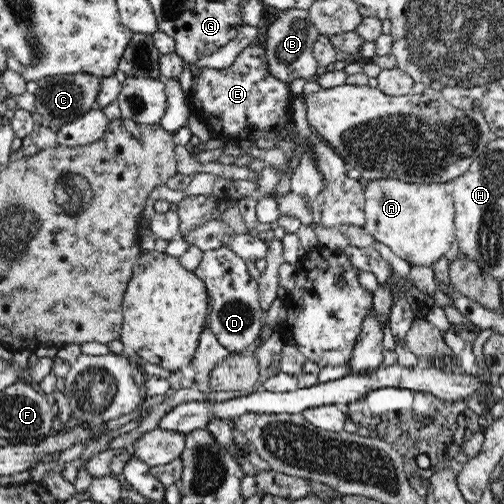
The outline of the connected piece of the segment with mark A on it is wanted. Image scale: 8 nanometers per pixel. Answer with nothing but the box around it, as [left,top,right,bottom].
[364,178,455,266]

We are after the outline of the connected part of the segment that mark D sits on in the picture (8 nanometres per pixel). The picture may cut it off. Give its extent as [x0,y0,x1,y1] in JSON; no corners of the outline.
[193,246,266,353]

